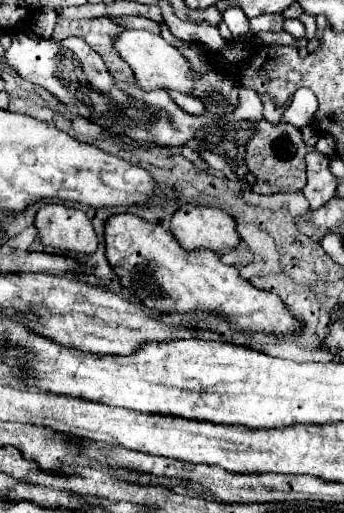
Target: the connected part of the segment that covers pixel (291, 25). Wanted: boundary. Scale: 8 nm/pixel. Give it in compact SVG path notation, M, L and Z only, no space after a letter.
M297 18L286 19L283 30L298 39L304 38L306 34L304 25Z

